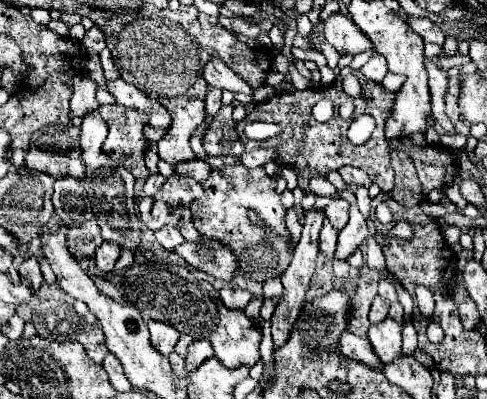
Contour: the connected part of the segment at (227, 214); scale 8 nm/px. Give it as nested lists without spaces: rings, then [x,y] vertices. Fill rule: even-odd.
[[[225,165],[211,169],[207,181],[201,183],[205,197],[191,203],[195,229],[203,235],[215,235],[231,247],[239,259],[239,271],[247,271],[249,277],[265,281],[273,275],[281,275],[291,263],[291,251],[287,251],[289,231],[285,229],[285,207],[275,193],[275,179],[265,173],[263,167],[247,169],[245,165]],[[253,209],[267,227],[253,227],[247,219],[247,211]]]

